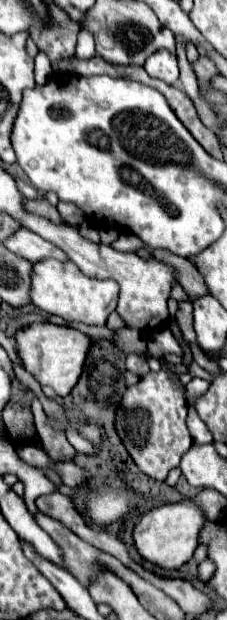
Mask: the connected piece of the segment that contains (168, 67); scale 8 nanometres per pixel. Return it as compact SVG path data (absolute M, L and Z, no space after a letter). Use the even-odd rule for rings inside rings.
M166 49L156 51L148 61L144 63L144 69L150 77L162 79L168 85L174 85L178 81L178 61L174 53L168 53Z

